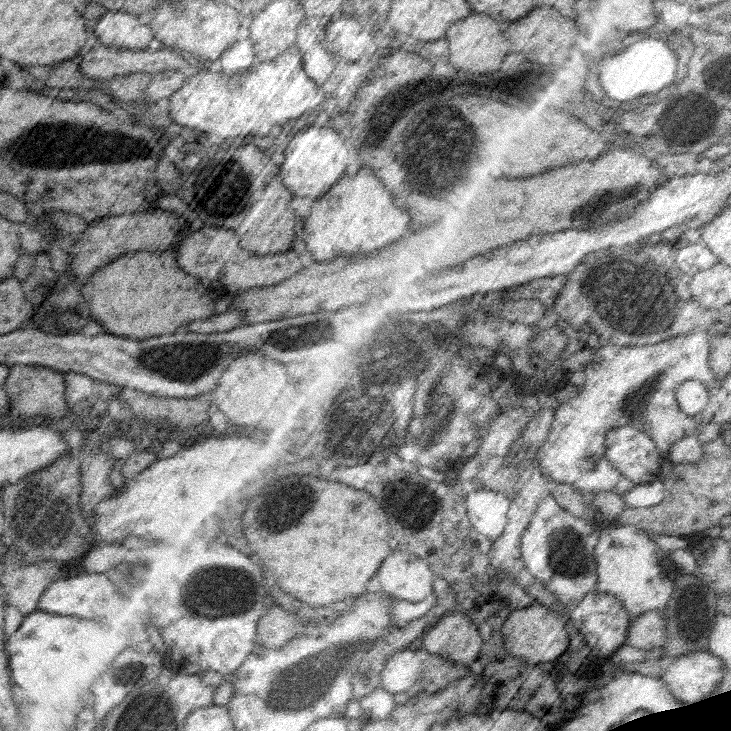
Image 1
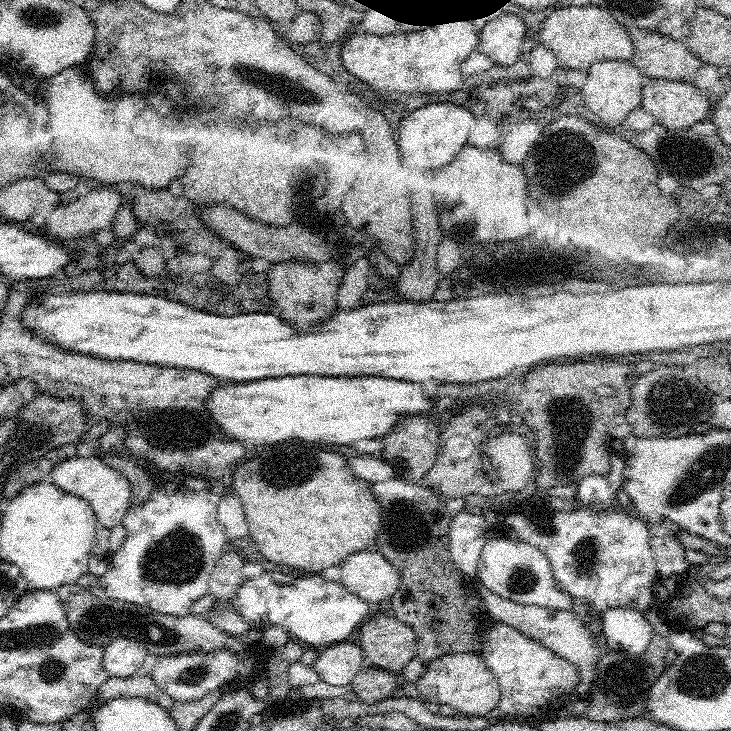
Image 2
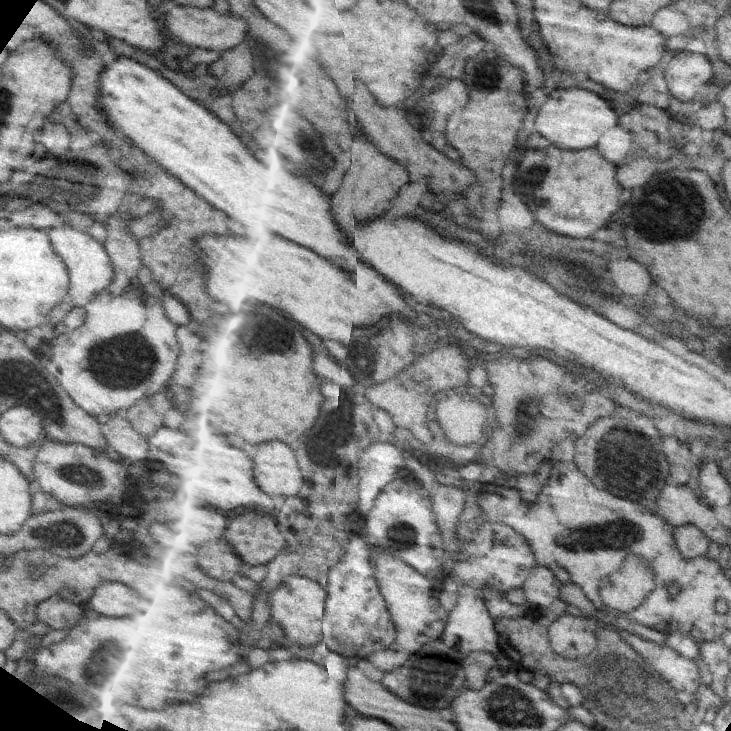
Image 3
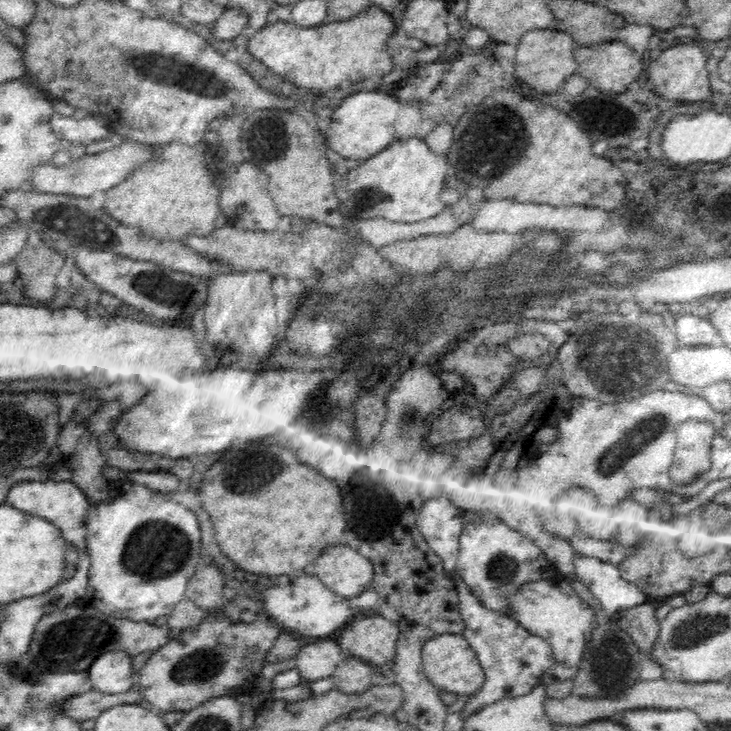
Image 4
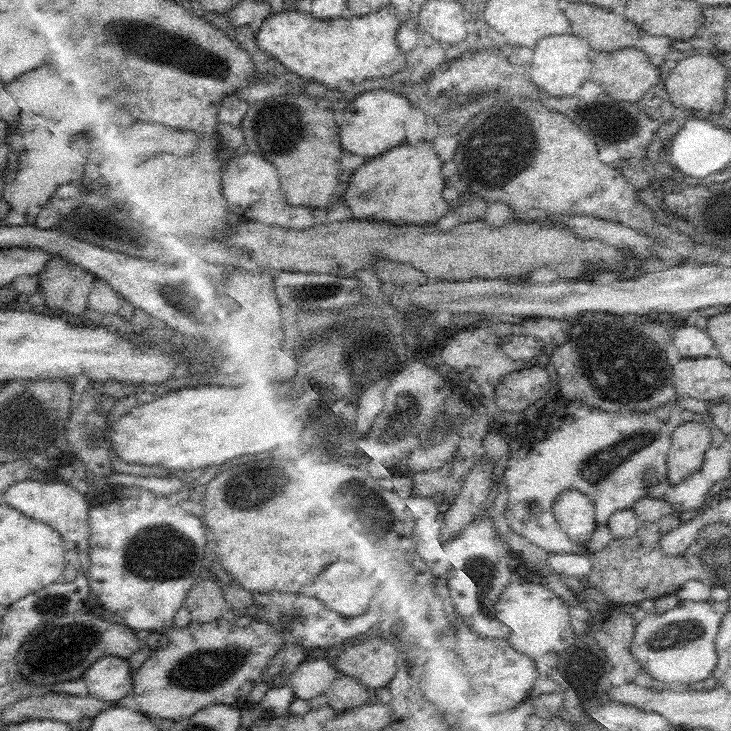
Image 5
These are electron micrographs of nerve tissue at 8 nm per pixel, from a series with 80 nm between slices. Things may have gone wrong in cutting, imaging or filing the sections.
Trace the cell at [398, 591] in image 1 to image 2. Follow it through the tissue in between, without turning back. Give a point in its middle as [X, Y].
[368, 575]

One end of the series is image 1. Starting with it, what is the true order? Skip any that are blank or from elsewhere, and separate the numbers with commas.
1, 5, 4, 3, 2

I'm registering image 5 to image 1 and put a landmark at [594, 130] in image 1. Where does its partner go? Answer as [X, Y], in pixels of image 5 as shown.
[633, 195]

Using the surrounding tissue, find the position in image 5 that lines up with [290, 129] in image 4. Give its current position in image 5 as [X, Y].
[302, 119]

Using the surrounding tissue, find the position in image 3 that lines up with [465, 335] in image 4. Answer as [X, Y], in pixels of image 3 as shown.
[523, 350]

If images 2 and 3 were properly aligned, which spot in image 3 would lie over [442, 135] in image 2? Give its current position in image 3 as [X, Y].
[586, 121]

